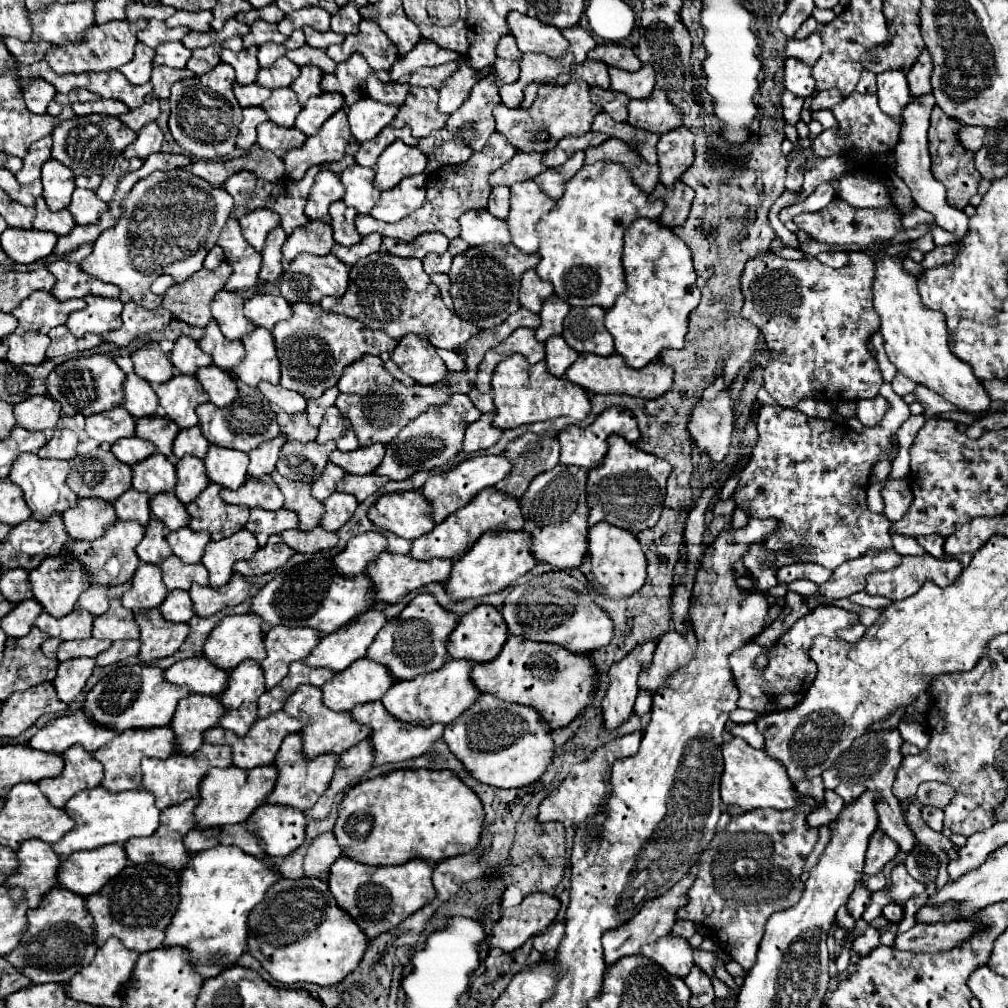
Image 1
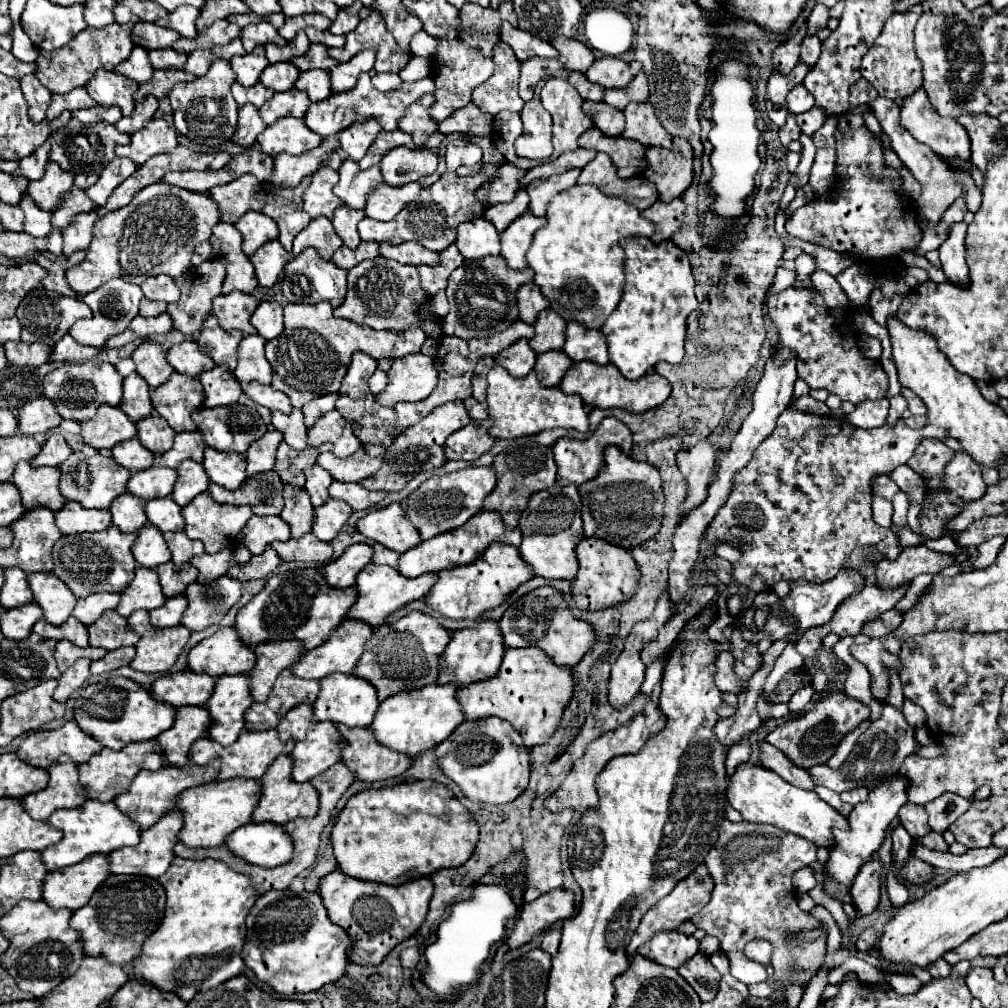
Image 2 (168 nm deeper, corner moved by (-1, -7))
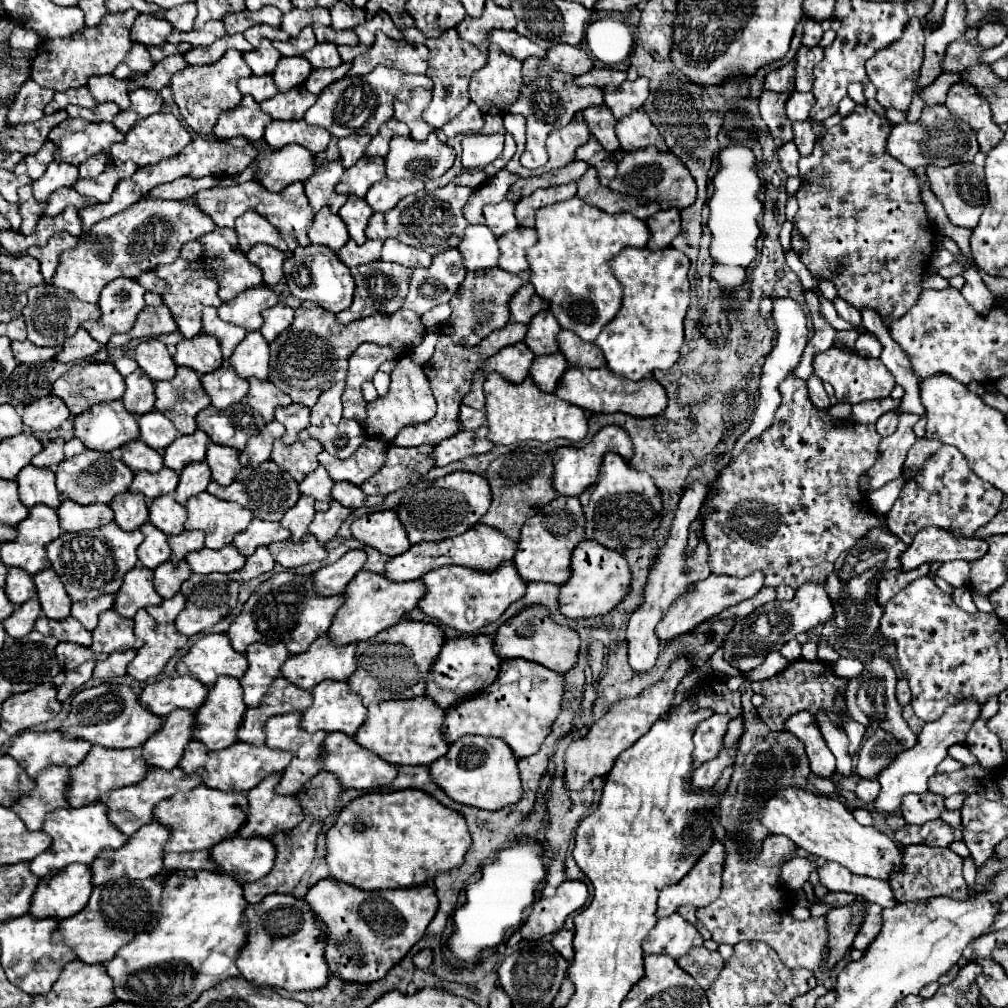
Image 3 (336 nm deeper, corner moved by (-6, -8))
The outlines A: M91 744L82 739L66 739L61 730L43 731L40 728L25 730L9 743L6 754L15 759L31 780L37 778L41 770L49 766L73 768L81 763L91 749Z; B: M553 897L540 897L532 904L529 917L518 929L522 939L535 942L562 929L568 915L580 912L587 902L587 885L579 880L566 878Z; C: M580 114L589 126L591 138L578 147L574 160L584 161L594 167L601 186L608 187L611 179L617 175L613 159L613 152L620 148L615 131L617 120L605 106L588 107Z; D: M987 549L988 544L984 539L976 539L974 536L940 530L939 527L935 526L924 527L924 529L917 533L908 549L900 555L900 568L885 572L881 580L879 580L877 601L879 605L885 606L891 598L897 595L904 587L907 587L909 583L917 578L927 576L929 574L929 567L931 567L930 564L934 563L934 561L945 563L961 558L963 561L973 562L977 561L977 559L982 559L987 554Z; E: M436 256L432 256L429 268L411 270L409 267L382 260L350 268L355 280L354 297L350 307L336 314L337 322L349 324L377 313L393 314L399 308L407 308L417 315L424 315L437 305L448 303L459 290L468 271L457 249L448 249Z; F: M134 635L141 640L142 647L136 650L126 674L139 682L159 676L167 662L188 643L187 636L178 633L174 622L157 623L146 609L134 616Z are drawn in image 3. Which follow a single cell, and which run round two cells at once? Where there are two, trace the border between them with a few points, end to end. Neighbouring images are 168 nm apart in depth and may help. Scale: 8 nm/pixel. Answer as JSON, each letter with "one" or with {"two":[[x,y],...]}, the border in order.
{"A":"one","B":"one","C":{"two":[[591,136],[602,146],[612,154]]},"D":{"two":[[930,563],[925,562],[911,570],[900,568]]},"E":{"two":[[412,270],[408,278],[407,294],[401,303],[402,307]]},"F":"one"}

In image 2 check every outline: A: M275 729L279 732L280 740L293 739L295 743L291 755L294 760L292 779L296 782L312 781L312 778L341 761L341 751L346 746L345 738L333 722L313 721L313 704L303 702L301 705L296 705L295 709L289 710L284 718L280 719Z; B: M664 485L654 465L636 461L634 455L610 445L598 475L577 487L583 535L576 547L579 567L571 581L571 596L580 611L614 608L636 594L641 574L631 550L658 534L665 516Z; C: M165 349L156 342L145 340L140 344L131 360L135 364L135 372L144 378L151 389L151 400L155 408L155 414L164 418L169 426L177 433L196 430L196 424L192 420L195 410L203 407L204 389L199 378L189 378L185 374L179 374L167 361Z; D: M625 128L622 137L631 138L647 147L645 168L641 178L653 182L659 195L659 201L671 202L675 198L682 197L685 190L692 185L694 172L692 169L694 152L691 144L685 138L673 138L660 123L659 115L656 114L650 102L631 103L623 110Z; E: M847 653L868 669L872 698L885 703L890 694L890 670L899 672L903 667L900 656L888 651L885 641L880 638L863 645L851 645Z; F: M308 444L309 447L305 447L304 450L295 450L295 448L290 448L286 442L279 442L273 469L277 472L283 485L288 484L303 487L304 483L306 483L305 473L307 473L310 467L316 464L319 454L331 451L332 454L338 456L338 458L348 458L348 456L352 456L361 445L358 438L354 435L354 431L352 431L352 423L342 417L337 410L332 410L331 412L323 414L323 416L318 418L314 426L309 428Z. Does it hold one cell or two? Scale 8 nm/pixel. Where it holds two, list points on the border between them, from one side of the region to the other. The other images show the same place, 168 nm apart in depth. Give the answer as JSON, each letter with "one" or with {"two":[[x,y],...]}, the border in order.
{"A":"one","B":{"two":[[582,536],[599,537],[630,551]]},"C":{"two":[[175,371],[166,381],[151,389]]},"D":{"two":[[673,138],[671,145],[668,147],[659,145],[649,145],[647,147]]},"E":"one","F":{"two":[[309,447],[319,446],[322,443],[328,442],[332,446],[331,450]]}}

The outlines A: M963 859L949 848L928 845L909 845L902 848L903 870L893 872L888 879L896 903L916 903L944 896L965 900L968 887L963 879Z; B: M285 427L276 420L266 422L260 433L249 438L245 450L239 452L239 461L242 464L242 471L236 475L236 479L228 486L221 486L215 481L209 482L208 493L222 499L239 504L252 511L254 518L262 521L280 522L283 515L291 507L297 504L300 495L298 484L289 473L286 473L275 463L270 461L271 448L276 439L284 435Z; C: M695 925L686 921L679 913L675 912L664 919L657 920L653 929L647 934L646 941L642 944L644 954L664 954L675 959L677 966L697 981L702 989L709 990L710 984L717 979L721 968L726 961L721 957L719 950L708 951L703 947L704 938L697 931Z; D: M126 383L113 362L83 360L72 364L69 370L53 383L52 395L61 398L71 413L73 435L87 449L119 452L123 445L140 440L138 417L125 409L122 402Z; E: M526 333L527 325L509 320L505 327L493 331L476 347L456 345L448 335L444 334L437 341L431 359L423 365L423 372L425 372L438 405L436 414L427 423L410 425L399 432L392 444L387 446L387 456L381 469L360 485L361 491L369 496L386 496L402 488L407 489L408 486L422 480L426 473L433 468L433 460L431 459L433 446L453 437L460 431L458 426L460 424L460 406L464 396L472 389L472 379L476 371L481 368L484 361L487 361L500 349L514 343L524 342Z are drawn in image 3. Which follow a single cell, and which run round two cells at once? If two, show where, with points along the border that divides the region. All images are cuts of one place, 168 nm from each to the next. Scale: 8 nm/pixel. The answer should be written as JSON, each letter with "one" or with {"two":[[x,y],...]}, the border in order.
{"A":"one","B":{"two":[[269,460],[264,460],[254,466],[242,466]]},"C":{"two":[[702,946],[693,946],[676,960]]},"D":{"two":[[121,400],[97,402],[83,412],[71,416]]},"E":{"two":[[392,444],[398,446],[430,444],[432,446]]}}

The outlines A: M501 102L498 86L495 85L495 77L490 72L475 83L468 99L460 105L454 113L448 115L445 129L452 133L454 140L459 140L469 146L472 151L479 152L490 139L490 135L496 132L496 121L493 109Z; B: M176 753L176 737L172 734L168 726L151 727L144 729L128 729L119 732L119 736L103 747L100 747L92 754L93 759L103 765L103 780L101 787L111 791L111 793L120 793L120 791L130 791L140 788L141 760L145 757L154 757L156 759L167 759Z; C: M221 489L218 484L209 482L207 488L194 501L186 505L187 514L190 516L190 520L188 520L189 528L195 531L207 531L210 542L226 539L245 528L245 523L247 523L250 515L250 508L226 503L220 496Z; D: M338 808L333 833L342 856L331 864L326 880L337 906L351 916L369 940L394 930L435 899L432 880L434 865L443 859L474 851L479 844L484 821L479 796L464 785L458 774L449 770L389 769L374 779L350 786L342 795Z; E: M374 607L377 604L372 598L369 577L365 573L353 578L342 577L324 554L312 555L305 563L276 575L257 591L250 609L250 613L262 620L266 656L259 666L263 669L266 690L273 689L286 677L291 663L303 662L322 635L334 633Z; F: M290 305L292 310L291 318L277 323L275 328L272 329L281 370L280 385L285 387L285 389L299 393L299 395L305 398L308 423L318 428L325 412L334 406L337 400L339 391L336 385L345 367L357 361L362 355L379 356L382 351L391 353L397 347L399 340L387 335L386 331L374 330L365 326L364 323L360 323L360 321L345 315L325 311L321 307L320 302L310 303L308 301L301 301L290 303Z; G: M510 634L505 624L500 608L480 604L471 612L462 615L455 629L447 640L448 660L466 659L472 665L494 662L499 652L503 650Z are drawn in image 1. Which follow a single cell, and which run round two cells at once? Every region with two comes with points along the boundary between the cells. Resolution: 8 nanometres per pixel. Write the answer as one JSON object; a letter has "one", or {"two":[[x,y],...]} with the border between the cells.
{"A":"one","B":"one","C":"one","D":{"two":[[342,856],[372,866],[401,864],[411,858],[422,858],[433,865]]},"E":{"two":[[264,634],[273,626],[282,624],[290,627],[309,627],[315,629],[321,635]]},"F":{"two":[[335,386],[330,386],[319,396],[310,397],[306,400]]},"G":"one"}

